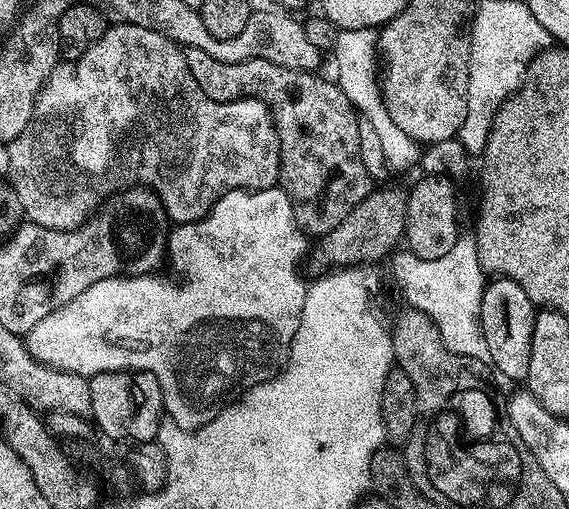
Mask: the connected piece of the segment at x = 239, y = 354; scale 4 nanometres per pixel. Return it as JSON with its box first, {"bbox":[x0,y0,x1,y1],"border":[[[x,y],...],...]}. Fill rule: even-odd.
{"bbox":[24,185,308,429],"border":[[[275,185],[273,187],[264,187],[260,191],[251,191],[249,189],[239,189],[237,191],[229,191],[228,193],[224,193],[220,198],[215,201],[213,207],[210,208],[210,212],[196,223],[183,223],[181,225],[175,226],[173,230],[169,232],[168,235],[168,251],[170,251],[174,255],[179,255],[182,258],[182,263],[186,266],[186,279],[182,279],[179,283],[166,283],[166,279],[162,275],[162,273],[134,273],[138,275],[126,275],[130,273],[118,273],[122,275],[117,275],[117,273],[111,274],[109,277],[98,277],[95,278],[95,281],[92,285],[88,285],[84,288],[83,291],[79,291],[77,295],[73,296],[69,301],[63,302],[61,305],[53,308],[46,314],[45,319],[41,319],[40,321],[36,321],[35,323],[30,323],[28,329],[30,332],[25,332],[24,338],[26,340],[26,348],[32,353],[34,357],[40,360],[42,363],[47,363],[49,367],[55,367],[56,369],[60,369],[61,371],[71,371],[72,373],[76,373],[77,375],[85,375],[87,377],[92,375],[99,375],[102,371],[121,371],[123,369],[129,369],[131,371],[147,371],[148,373],[152,373],[156,377],[156,381],[160,381],[160,389],[162,390],[162,405],[165,411],[165,414],[169,416],[169,418],[176,425],[180,425],[181,427],[187,429],[193,429],[195,427],[202,426],[203,423],[206,422],[208,416],[211,414],[210,406],[213,405],[214,402],[217,401],[221,395],[226,395],[230,390],[233,389],[234,386],[238,383],[238,378],[241,377],[242,374],[246,374],[250,381],[258,381],[263,377],[269,376],[271,373],[277,372],[279,368],[285,364],[286,357],[290,353],[290,346],[292,345],[292,341],[296,337],[296,329],[300,325],[300,321],[302,320],[302,314],[304,313],[304,297],[306,296],[306,288],[308,286],[307,280],[302,280],[302,275],[298,272],[298,266],[302,263],[302,254],[306,251],[306,242],[308,242],[308,236],[305,231],[302,230],[301,227],[298,226],[298,221],[294,216],[294,204],[289,195],[286,194],[285,191],[282,190],[281,186]]]}

